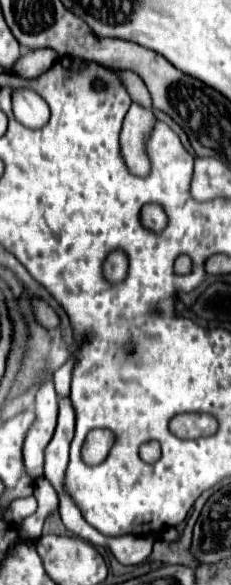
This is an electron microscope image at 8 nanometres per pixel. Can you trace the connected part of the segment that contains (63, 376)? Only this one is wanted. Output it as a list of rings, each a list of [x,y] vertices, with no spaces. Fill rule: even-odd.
[[[69,359],[55,375],[53,375],[53,381],[55,381],[55,389],[59,393],[59,397],[67,397],[69,395],[69,383],[71,383],[71,369],[73,369],[73,361]]]

